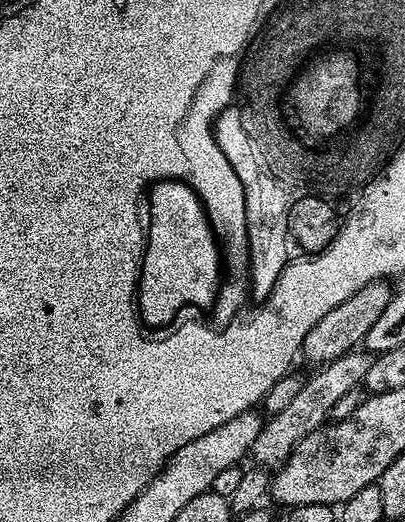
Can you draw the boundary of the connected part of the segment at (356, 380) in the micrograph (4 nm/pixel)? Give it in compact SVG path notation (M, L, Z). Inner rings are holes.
M354 350L330 360L328 364L320 365L314 371L317 373L306 379L303 390L299 390L299 394L295 394L295 399L287 406L287 410L272 413L262 423L259 438L255 438L253 443L252 459L257 459L254 461L266 470L280 468L285 459L293 453L293 447L303 437L311 434L311 430L320 428L329 420L335 402L339 402L339 398L343 398L343 394L364 385L367 370L371 370L373 359L374 357L365 350Z

